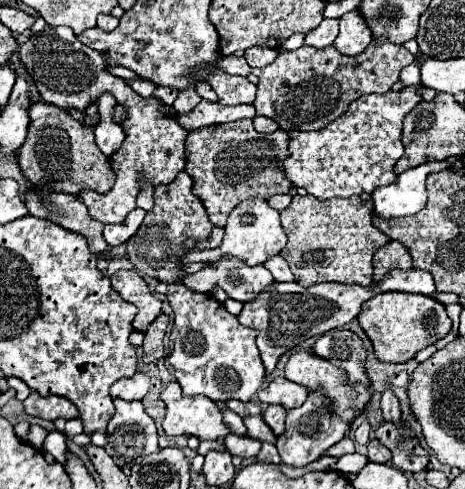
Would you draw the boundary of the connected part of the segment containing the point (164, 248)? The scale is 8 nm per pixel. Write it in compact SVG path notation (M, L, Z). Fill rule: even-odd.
M180 171L180 175L176 175L176 179L170 185L162 185L154 189L154 209L146 213L138 233L124 245L128 253L128 261L138 271L158 281L166 281L166 283L182 281L184 271L178 259L188 253L184 251L184 241L188 237L202 241L210 235L212 229L214 225L208 221L202 201L192 193L192 177L186 171Z

